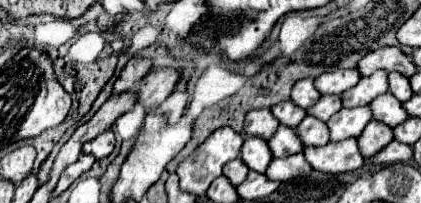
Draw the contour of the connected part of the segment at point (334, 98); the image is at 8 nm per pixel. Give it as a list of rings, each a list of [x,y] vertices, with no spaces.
[[[325,94],[325,96],[321,96],[321,100],[315,106],[311,106],[307,110],[307,114],[313,114],[313,116],[317,116],[317,118],[327,122],[335,112],[341,110],[341,106],[343,104],[341,104],[341,96],[339,94]]]

